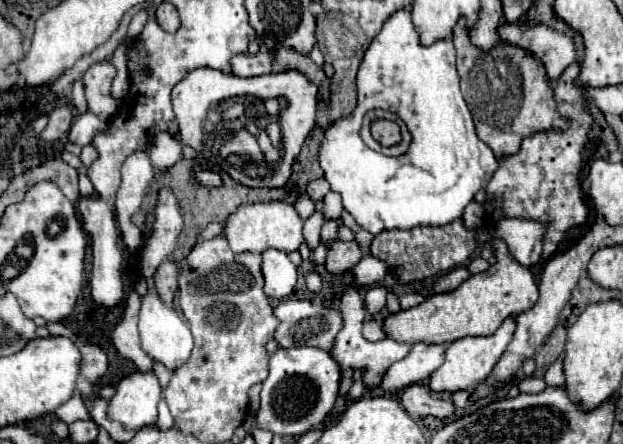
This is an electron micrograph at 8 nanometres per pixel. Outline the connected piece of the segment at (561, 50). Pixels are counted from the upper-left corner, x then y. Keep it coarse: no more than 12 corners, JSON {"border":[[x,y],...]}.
{"border":[[507,22],[499,36],[531,50],[557,80],[575,40],[547,24]]}

